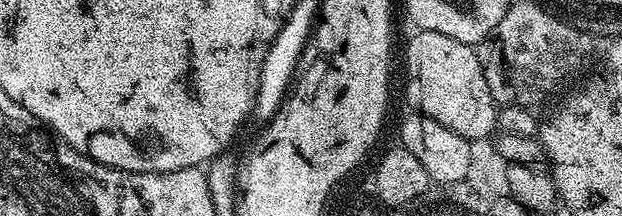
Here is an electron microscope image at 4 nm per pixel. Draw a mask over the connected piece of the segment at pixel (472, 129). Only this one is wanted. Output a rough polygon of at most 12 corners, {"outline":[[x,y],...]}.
{"outline":[[423,30],[408,44],[409,109],[479,142],[498,105],[476,48]]}

